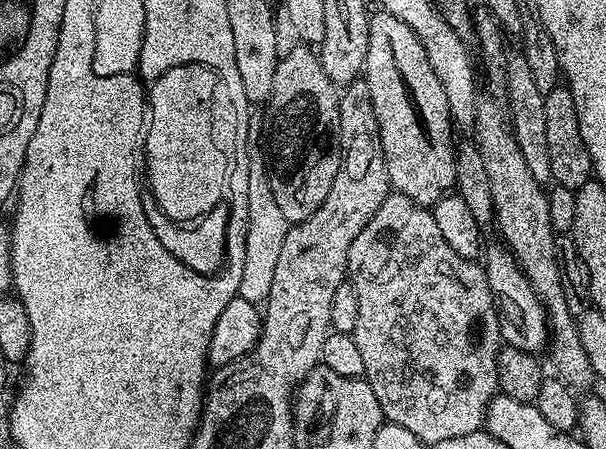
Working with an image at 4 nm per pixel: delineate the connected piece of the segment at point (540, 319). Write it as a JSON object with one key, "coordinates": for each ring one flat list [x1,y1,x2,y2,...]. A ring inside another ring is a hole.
{"coordinates":[[502,244,490,245,486,248,485,270,489,289,495,294,495,305,499,308,499,333,502,342,509,347,516,347,522,351,539,353,549,343,549,316,543,303,532,289,531,282,519,267,519,262]]}

